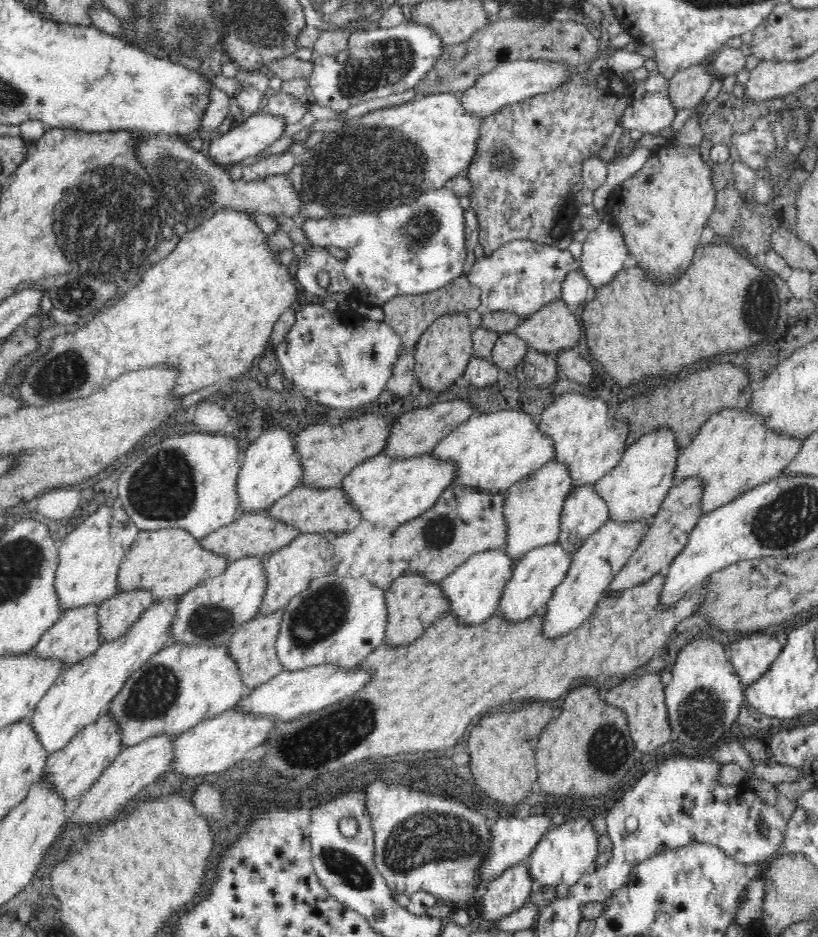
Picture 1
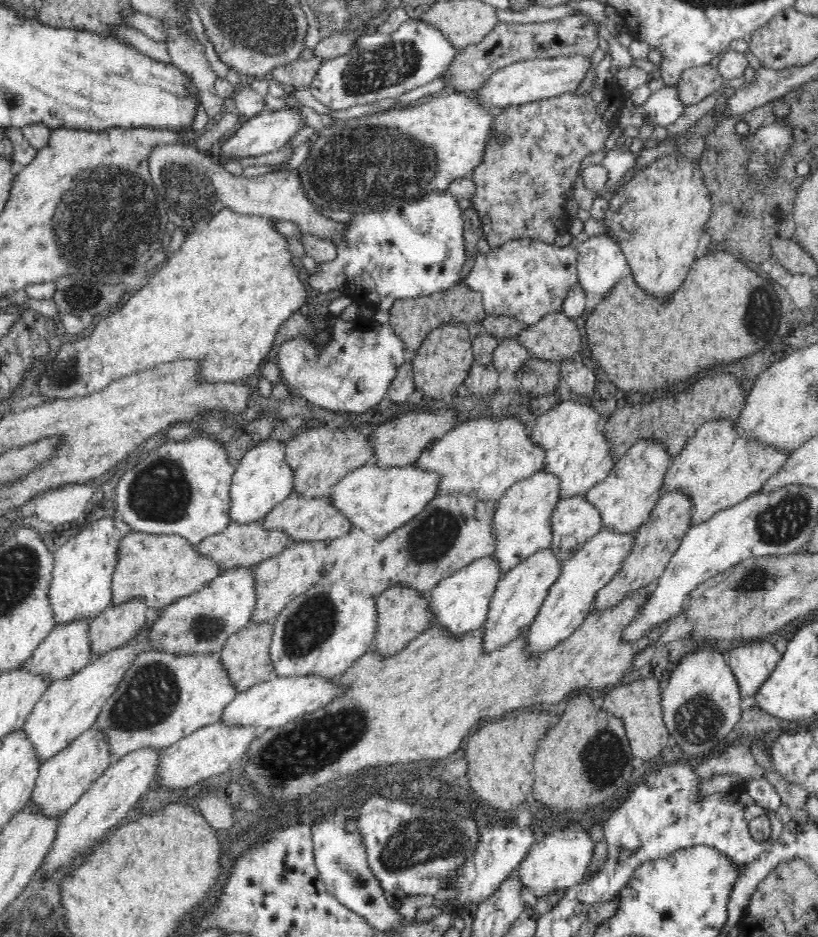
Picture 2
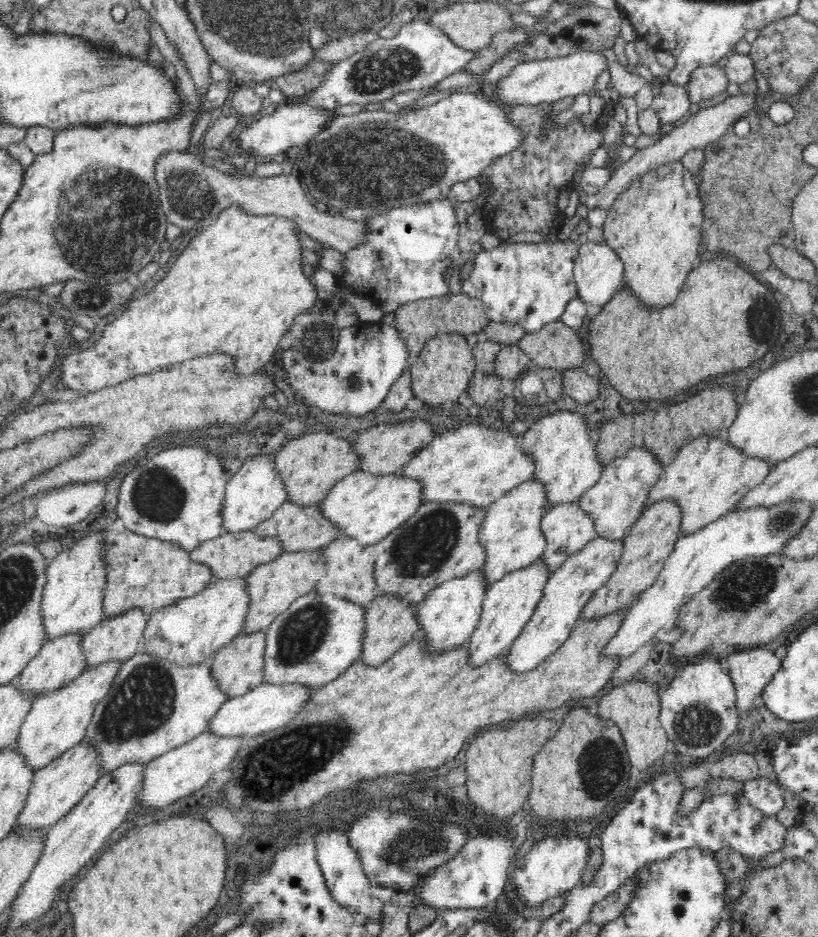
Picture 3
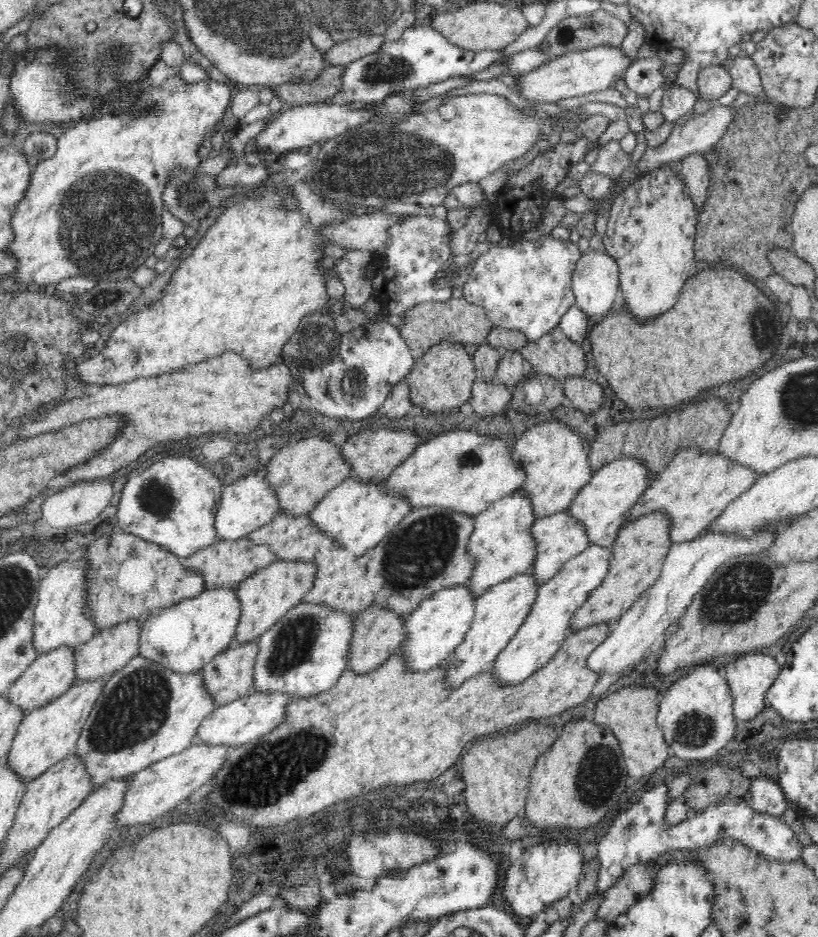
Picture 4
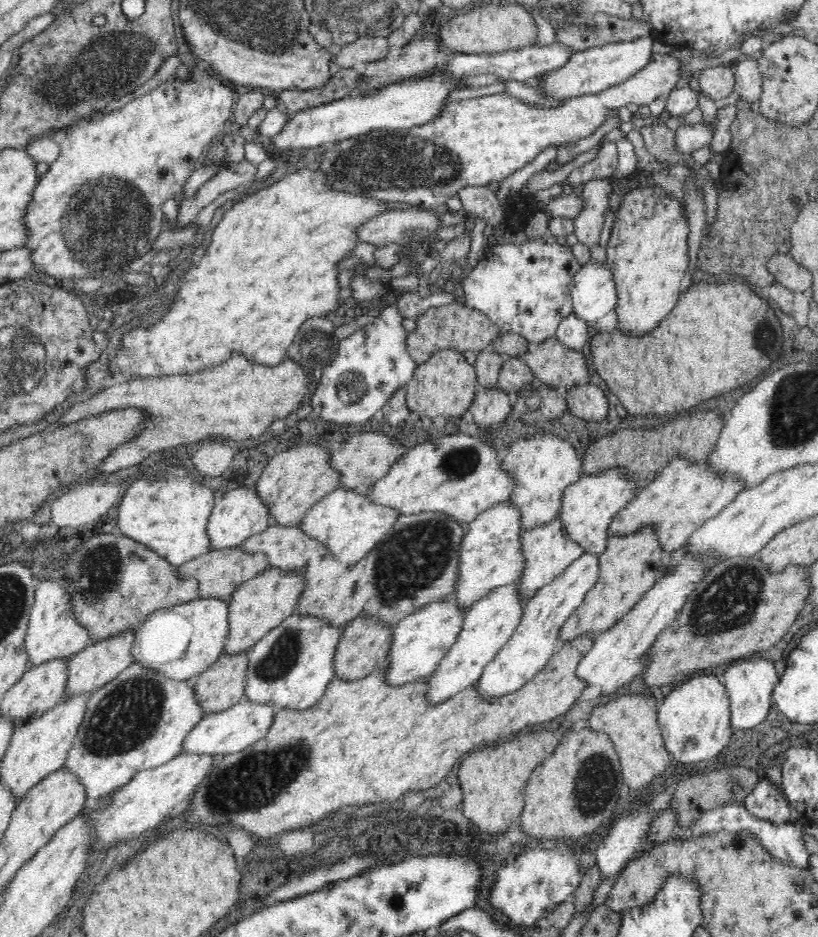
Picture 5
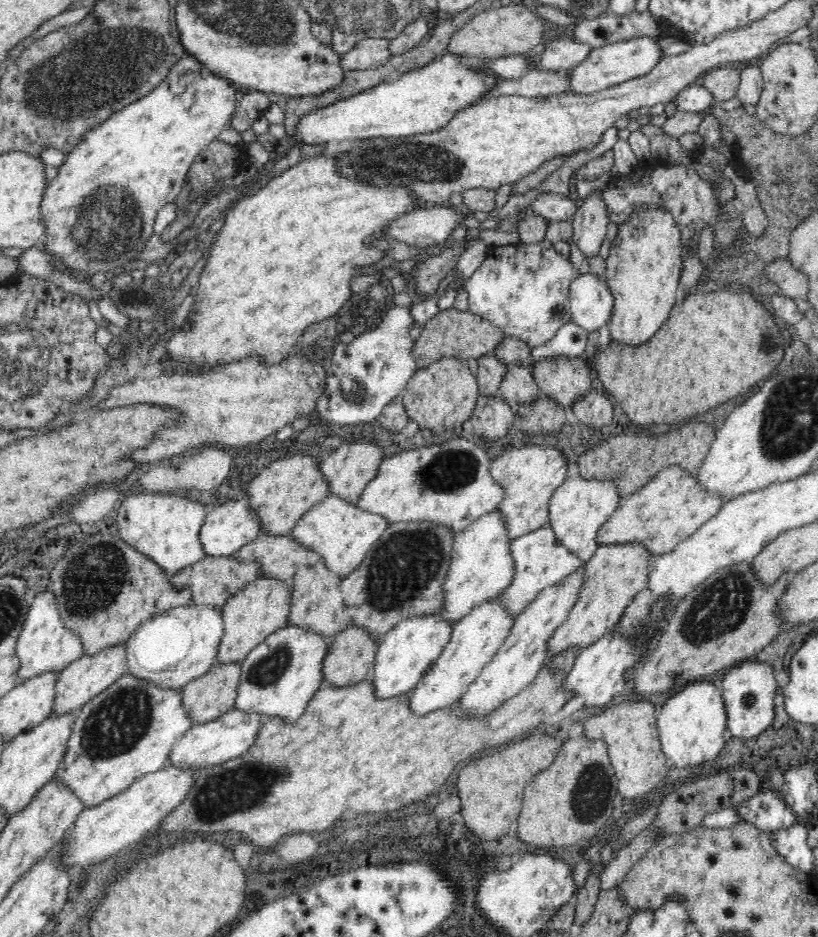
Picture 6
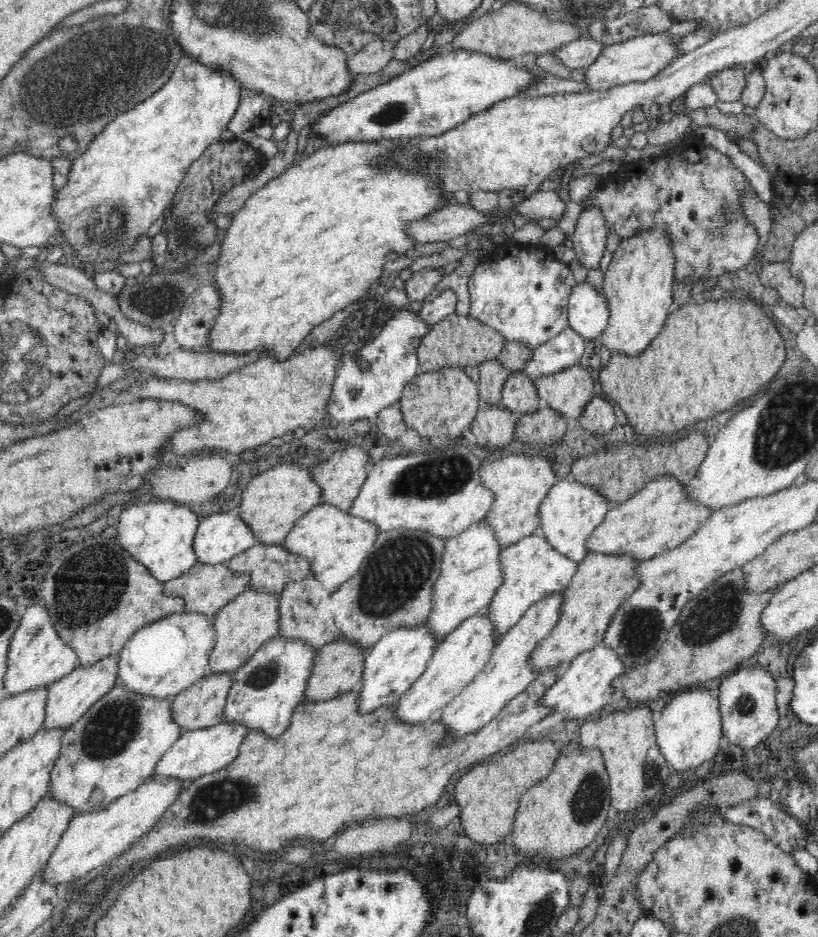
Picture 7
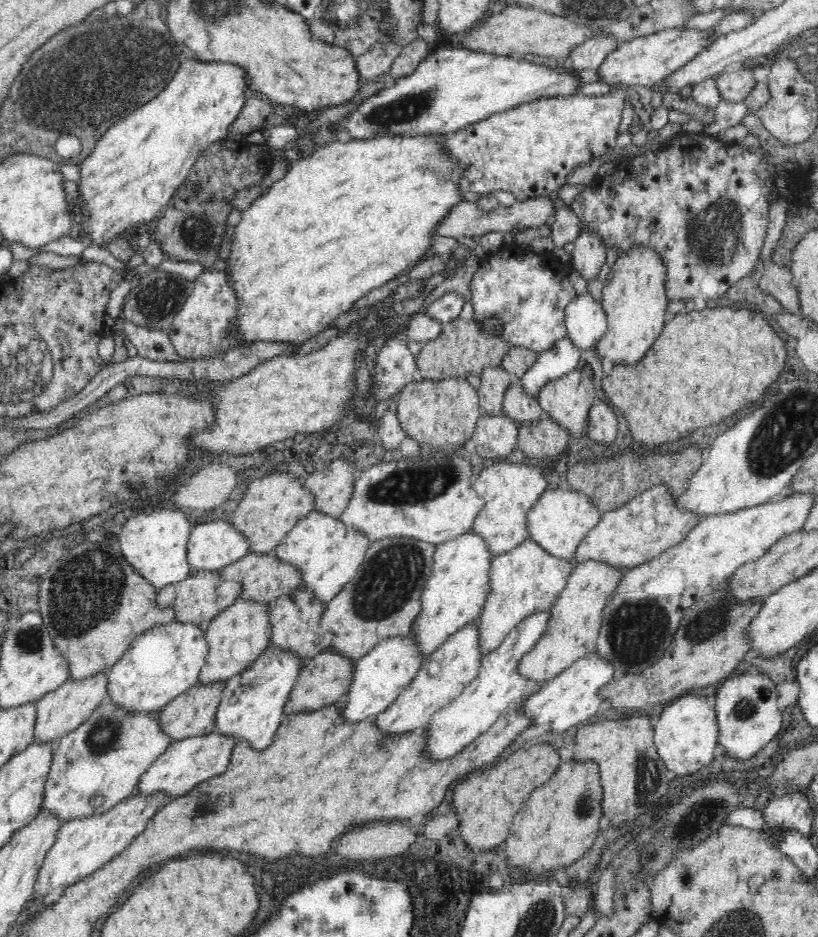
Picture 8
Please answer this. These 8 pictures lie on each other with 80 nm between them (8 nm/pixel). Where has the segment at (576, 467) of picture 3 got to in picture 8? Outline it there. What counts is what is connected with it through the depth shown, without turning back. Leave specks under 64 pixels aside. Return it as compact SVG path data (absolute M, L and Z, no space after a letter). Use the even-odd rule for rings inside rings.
M496 460L496 464L481 470L474 480L474 489L486 500L486 507L478 518L474 520L472 531L486 537L488 547L493 556L506 552L530 537L528 531L528 512L541 500L547 492L548 478L543 468L538 464L530 466L526 462L512 462L512 460Z

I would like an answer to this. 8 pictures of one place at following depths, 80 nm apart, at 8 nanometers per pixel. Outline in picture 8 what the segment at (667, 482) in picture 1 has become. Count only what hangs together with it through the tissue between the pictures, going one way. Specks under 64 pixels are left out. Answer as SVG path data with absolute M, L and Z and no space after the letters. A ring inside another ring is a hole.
M548 488L541 500L528 512L528 531L530 537L538 541L546 551L572 561L576 558L578 546L588 532L600 522L601 516L600 508L588 494L568 488Z

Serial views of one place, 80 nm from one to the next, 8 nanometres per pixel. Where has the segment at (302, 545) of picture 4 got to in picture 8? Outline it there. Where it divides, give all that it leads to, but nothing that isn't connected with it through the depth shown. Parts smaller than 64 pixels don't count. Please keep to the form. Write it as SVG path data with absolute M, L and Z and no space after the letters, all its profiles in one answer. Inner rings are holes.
M249 550L243 557L226 565L221 571L225 580L243 583L242 597L254 599L254 601L266 601L268 604L303 583L302 569L298 565L282 561L274 550L271 550L270 553L258 553L258 551Z

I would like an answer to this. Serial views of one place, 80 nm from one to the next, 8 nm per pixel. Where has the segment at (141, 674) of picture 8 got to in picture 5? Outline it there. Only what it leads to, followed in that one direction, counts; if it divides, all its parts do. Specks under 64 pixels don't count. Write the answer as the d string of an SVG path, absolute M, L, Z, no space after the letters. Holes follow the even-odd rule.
M198 597L167 609L154 611L136 629L133 655L146 667L176 680L195 679L225 652L230 636L230 598Z

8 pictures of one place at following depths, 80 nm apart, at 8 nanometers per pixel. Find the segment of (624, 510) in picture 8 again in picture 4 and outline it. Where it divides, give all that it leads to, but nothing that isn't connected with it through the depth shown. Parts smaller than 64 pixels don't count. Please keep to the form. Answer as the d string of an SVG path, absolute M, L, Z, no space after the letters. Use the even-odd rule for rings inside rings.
M700 446L680 450L660 474L655 476L645 496L628 514L628 522L650 511L664 511L672 517L672 542L690 540L708 529L729 505L761 478L754 468L723 456L718 449L702 452Z

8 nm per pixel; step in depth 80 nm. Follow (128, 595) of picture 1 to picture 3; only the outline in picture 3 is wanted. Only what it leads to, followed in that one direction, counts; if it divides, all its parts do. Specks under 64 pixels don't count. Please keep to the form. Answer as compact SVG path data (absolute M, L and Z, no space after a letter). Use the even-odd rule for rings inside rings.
M130 607L117 615L104 616L98 624L83 634L82 652L86 655L87 666L97 665L108 659L126 661L136 652L140 652L147 624L146 612L142 610L142 607Z

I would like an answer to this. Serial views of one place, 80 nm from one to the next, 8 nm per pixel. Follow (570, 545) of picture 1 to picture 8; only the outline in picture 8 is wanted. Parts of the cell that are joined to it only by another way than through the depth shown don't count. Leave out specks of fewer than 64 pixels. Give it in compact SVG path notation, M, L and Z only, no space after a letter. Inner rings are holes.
M528 537L522 544L493 557L492 590L480 616L480 643L488 654L508 636L508 633L534 611L547 609L554 604L566 586L575 566L573 562L552 555L538 541Z

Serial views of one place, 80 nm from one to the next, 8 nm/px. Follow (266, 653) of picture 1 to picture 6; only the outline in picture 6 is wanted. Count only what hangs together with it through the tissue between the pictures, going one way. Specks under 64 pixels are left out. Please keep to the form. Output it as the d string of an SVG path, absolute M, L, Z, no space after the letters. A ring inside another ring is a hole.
M240 661L216 662L208 672L183 686L184 705L193 724L215 719L234 707L241 672Z

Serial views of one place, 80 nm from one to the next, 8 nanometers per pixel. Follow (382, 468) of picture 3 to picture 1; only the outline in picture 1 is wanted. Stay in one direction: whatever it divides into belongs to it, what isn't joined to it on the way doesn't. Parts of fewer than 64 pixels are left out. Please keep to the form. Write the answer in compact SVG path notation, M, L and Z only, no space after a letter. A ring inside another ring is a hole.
M470 398L446 400L446 402L438 402L427 407L423 405L420 408L412 407L395 420L392 437L384 452L393 457L420 456L423 453L432 453L437 445L450 435L450 432L453 432L459 424L468 420L472 415L476 415L476 408Z

